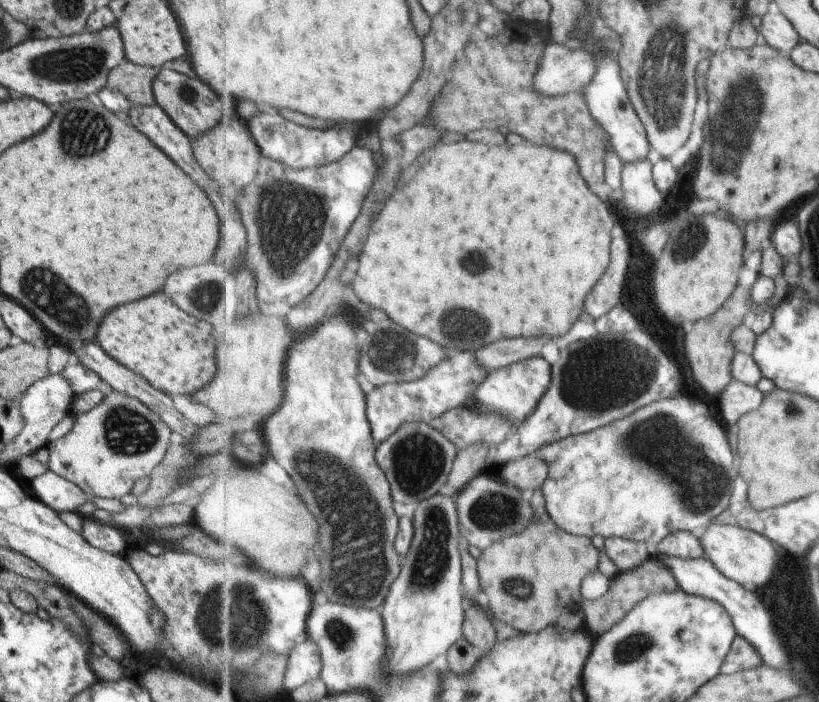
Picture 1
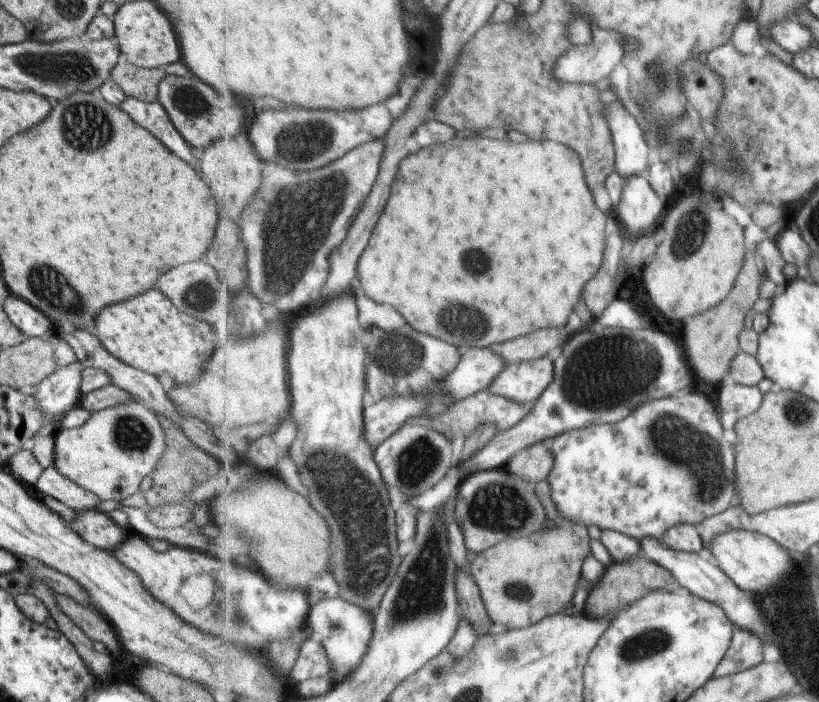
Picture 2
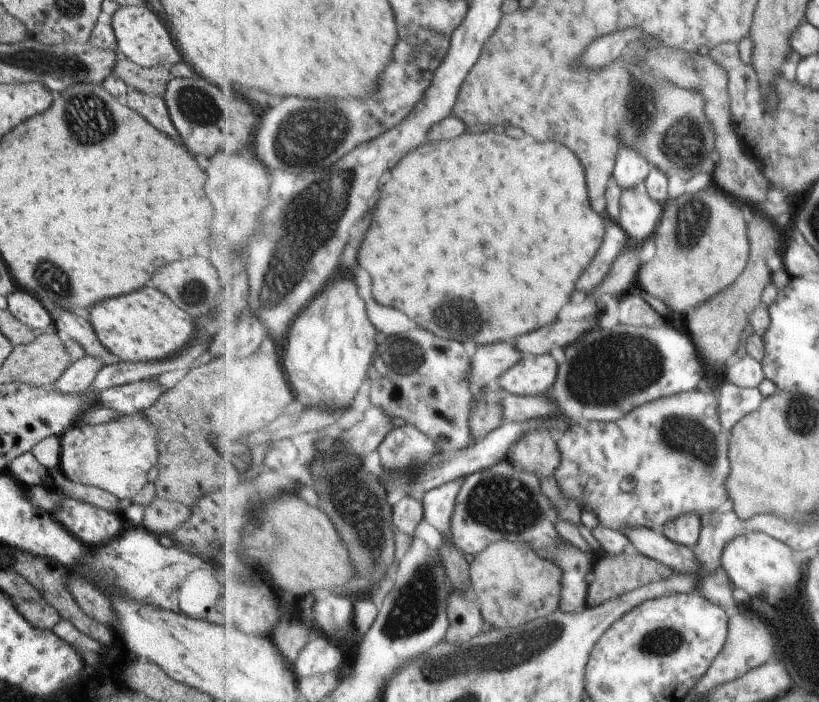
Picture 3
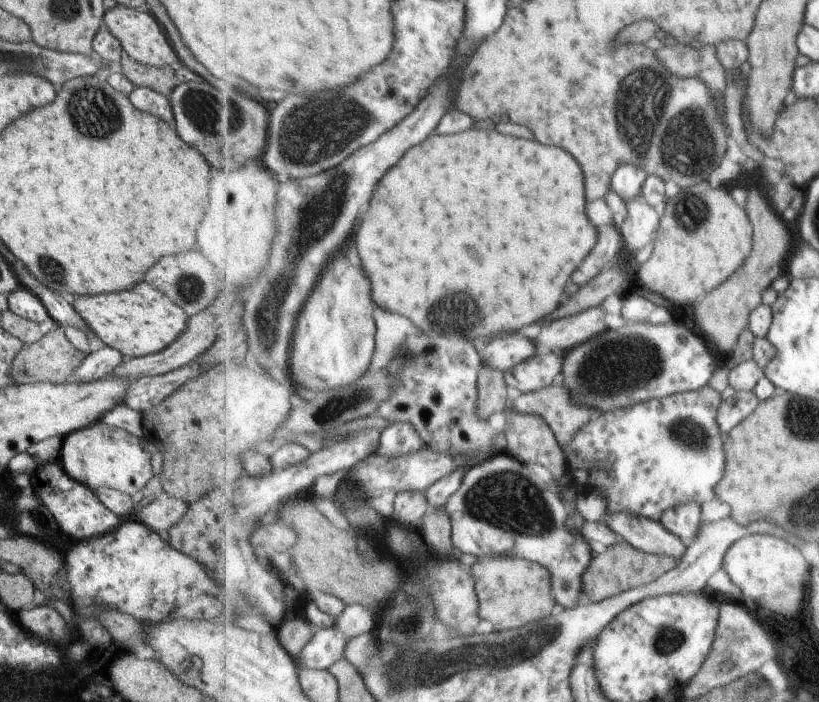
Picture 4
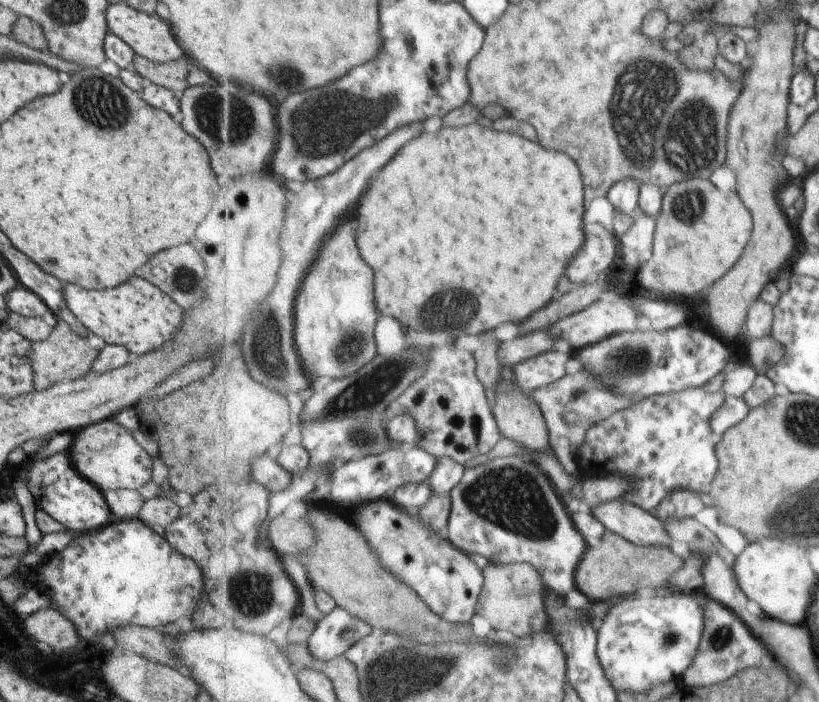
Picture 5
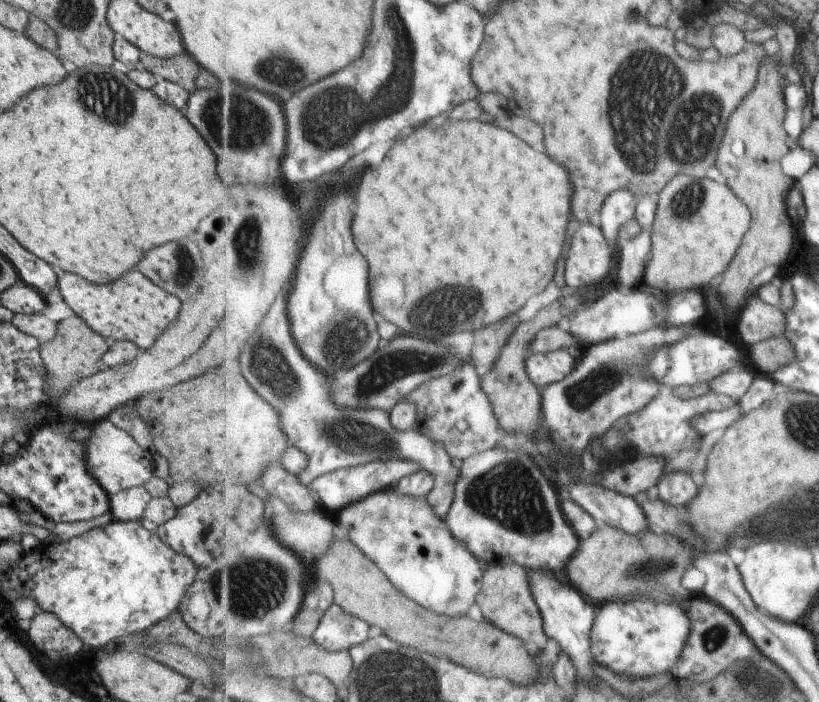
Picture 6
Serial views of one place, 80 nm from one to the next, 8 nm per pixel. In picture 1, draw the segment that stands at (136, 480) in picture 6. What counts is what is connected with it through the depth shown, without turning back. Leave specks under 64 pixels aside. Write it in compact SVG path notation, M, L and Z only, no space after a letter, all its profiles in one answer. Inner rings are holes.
M111 391L91 410L75 417L71 430L46 444L49 448L46 466L57 476L76 484L89 497L119 500L129 493L136 480L148 478L153 468L160 463L173 436L170 428L141 402L115 391Z

